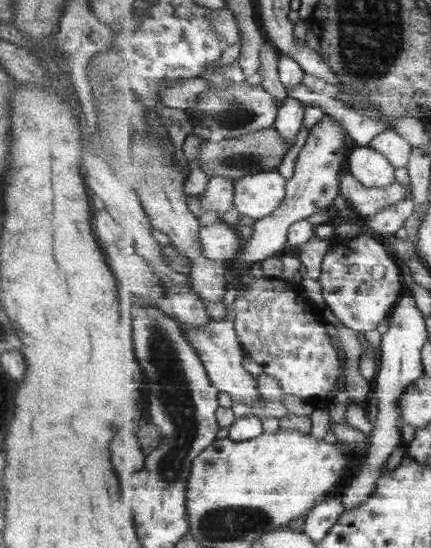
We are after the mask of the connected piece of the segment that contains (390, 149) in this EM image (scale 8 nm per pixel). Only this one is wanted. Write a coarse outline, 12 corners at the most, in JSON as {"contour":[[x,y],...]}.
{"contour":[[394,128],[370,147],[396,168],[409,166],[414,147]]}

